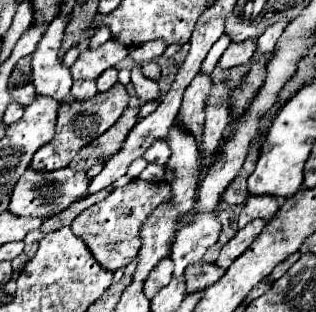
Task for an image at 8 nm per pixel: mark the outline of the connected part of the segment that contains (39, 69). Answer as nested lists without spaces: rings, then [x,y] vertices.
[[[56,16],[48,24],[42,40],[38,42],[38,48],[32,54],[32,80],[36,86],[36,94],[52,96],[58,102],[62,102],[68,96],[72,86],[70,70],[66,70],[64,64],[56,58],[64,28],[64,18]]]

